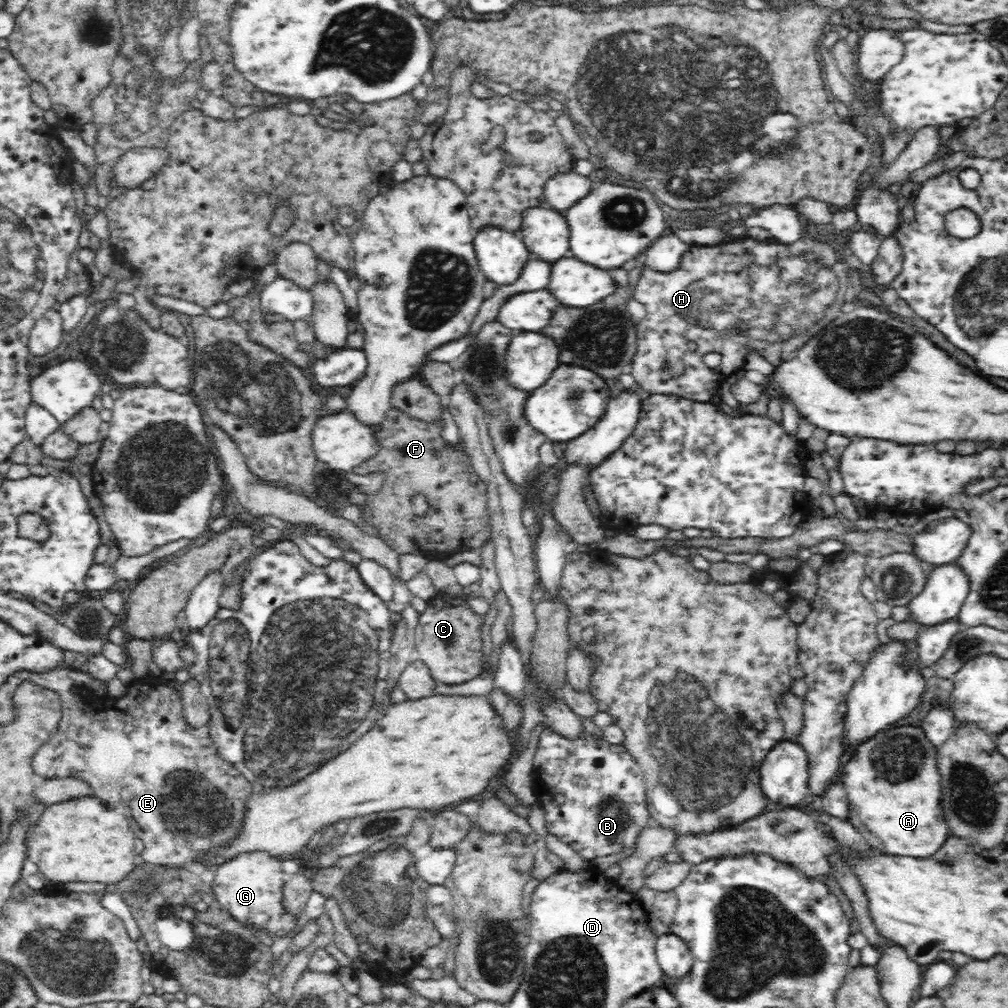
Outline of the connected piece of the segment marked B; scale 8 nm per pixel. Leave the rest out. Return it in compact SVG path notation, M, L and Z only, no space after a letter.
M546 728L539 736L534 755L532 784L536 801L546 813L549 833L559 837L586 861L602 856L612 856L624 848L636 848L641 842L642 832L654 824L646 801L645 777L637 761L621 745L611 745L604 739L586 733L581 739L572 741Z

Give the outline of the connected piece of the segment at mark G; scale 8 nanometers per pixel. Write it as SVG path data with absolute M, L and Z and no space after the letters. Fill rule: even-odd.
M252 852L245 855L238 855L236 859L229 860L228 863L222 864L215 871L215 880L213 882L213 891L217 901L223 909L226 909L230 916L239 923L250 927L257 931L266 932L274 940L276 938L284 938L288 934L292 934L298 926L298 912L294 914L285 907L283 887L288 878L283 872L283 861L277 857L264 852Z

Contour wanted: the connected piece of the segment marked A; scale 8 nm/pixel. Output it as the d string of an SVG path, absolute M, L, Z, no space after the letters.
M898 726L879 732L864 744L844 764L842 784L850 802L849 824L868 840L876 850L890 856L927 859L935 855L951 837L942 807L942 787L937 769L937 748L930 744L921 727Z

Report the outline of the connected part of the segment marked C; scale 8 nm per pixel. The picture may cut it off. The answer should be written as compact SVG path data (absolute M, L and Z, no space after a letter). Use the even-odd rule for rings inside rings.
M440 591L425 600L426 608L419 614L414 628L418 657L430 669L431 675L438 683L456 684L474 678L482 671L482 637L478 626L484 616L475 614L460 598L440 596Z

